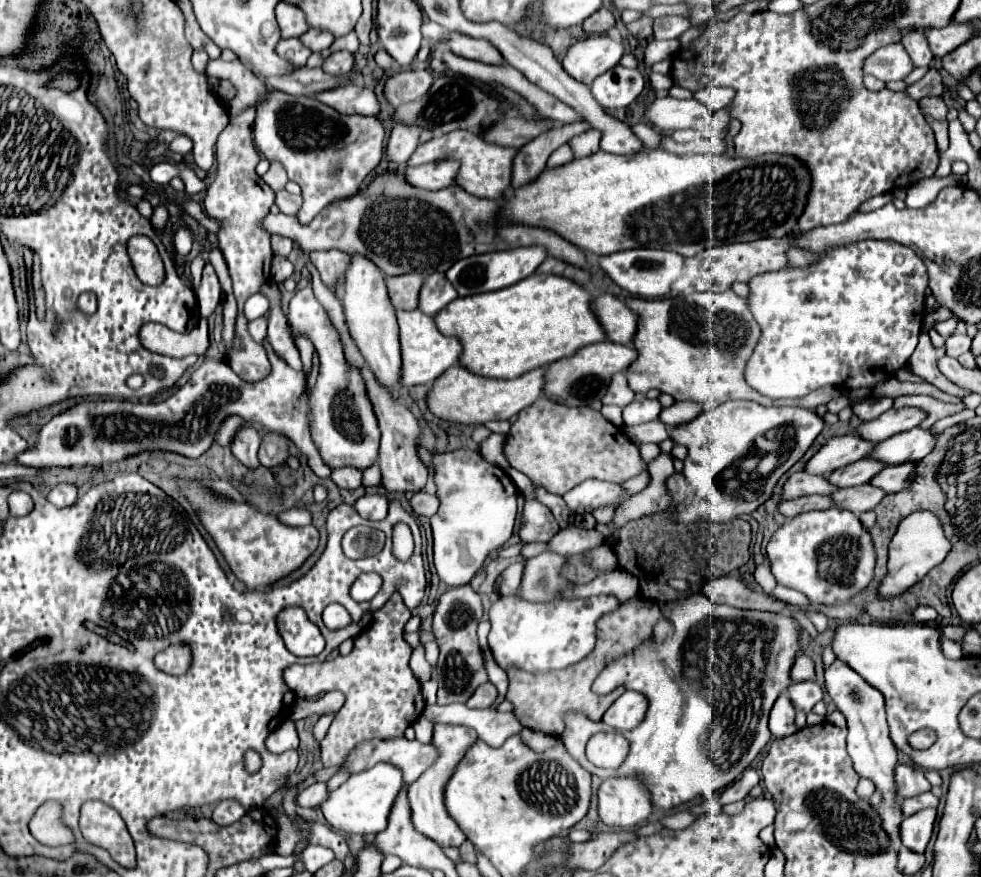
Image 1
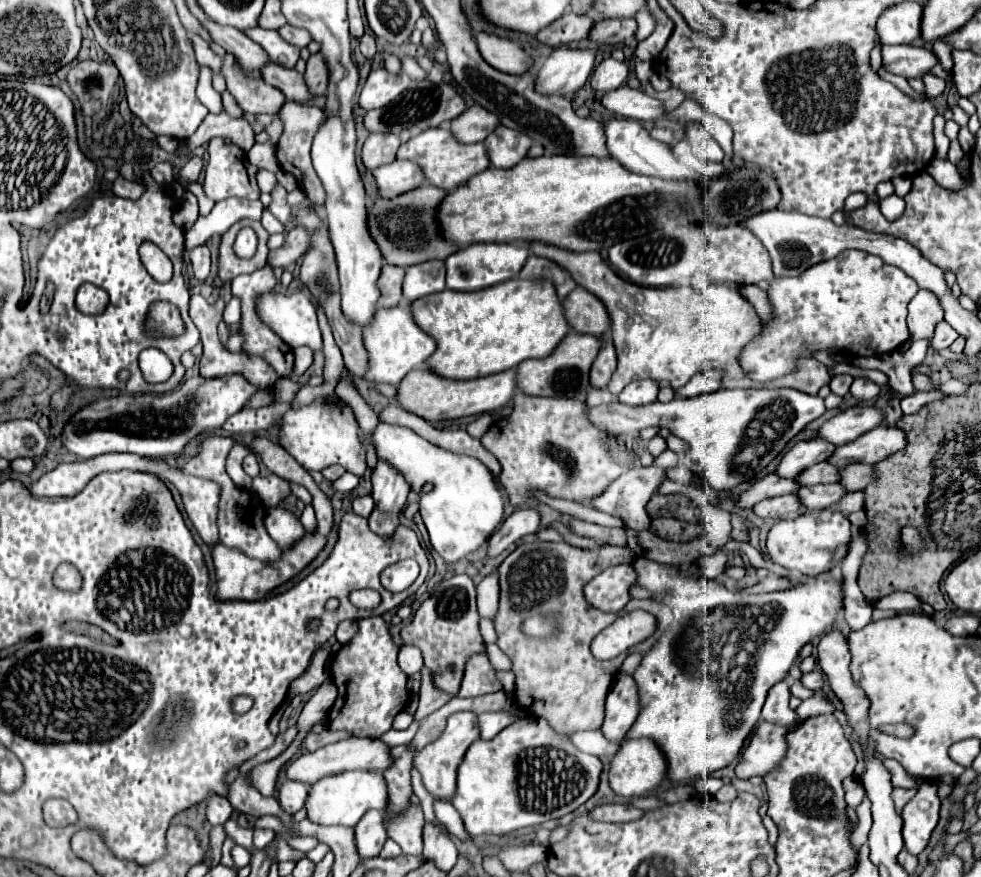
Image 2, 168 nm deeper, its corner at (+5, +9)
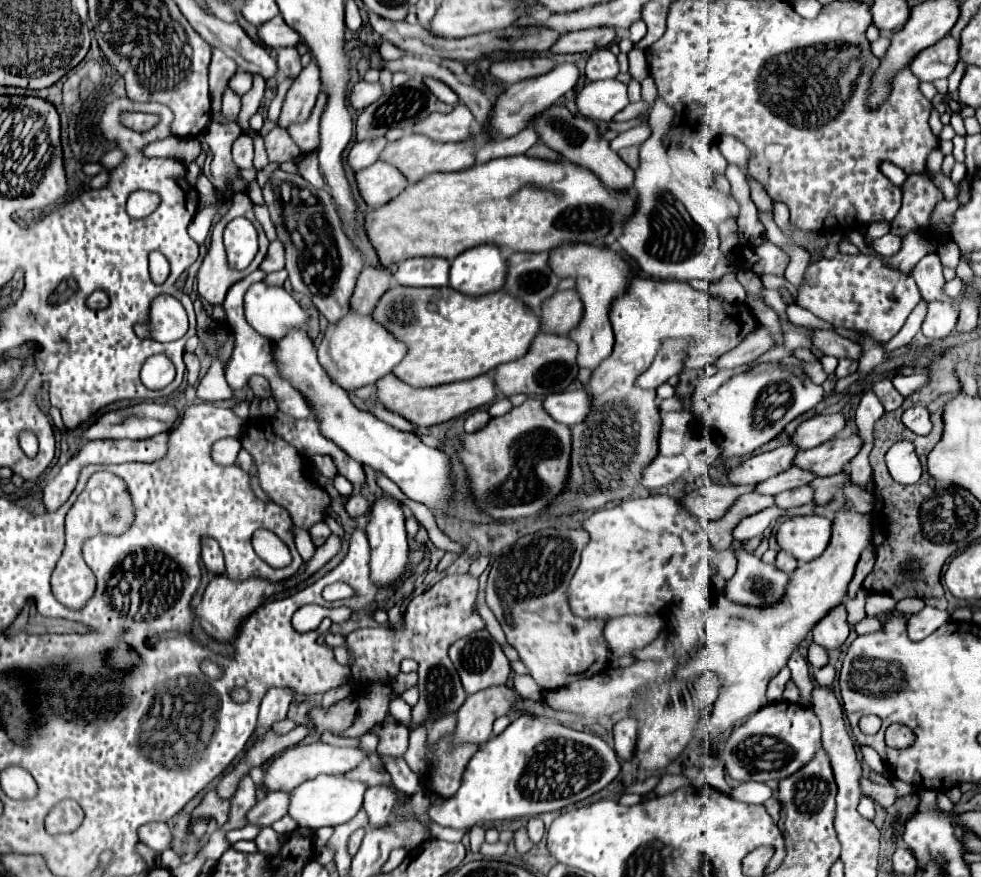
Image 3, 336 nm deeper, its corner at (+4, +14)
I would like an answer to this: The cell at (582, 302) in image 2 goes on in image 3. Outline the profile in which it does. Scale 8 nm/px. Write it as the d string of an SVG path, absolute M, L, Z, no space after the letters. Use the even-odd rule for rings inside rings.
M569 289L551 295L541 307L541 319L541 331L559 335L567 335L569 331L573 331L583 319L583 301L579 299L579 293L575 289Z

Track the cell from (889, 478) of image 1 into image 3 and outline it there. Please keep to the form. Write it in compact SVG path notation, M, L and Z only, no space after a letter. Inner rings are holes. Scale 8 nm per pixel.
M841 471L841 473L831 475L831 477L817 477L811 483L811 487L815 489L815 501L817 503L831 501L835 495L839 495L843 491L843 485L847 483L847 479L849 479L847 471Z

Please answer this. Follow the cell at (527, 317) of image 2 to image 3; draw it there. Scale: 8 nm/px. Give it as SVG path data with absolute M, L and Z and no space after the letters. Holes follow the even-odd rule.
M393 285L381 297L377 309L373 311L373 319L385 325L387 329L391 329L391 333L395 333L397 339L409 345L407 357L397 365L393 373L405 383L411 383L413 387L431 387L431 385L471 379L479 373L493 371L501 363L509 363L513 359L523 357L531 347L535 335L541 331L541 317L525 307L527 305L523 305L523 301L517 301L517 297L511 297L511 293L507 293L505 289L471 297L455 291L453 287L435 289L435 287Z

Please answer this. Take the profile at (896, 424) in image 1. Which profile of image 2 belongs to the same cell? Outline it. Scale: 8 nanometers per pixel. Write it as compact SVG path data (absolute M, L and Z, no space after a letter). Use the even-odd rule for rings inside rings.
M874 406L848 408L844 412L836 414L834 418L826 420L818 428L818 436L834 446L840 446L840 444L856 440L864 432L882 424L882 420L884 420L884 414Z

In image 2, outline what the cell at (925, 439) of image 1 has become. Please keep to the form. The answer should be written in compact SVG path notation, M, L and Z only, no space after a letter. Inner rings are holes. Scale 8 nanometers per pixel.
M878 426L862 436L858 436L854 442L838 446L826 462L830 462L836 468L842 468L852 462L860 464L874 464L886 458L888 454L894 454L896 450L902 450L906 446L906 434L894 426Z

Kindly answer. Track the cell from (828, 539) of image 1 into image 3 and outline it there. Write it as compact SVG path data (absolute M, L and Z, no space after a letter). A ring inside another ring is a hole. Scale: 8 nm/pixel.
M819 515L791 517L777 529L777 543L799 563L817 559L829 545L833 521Z

